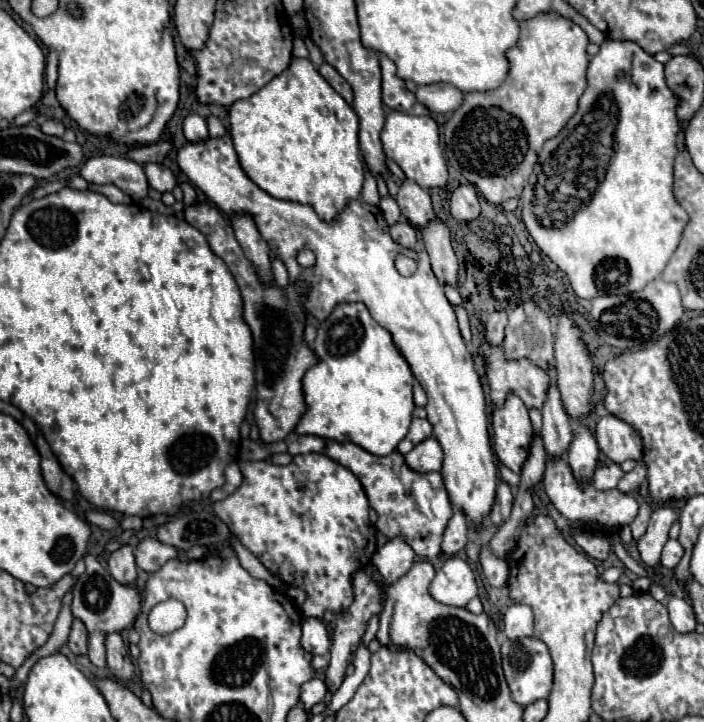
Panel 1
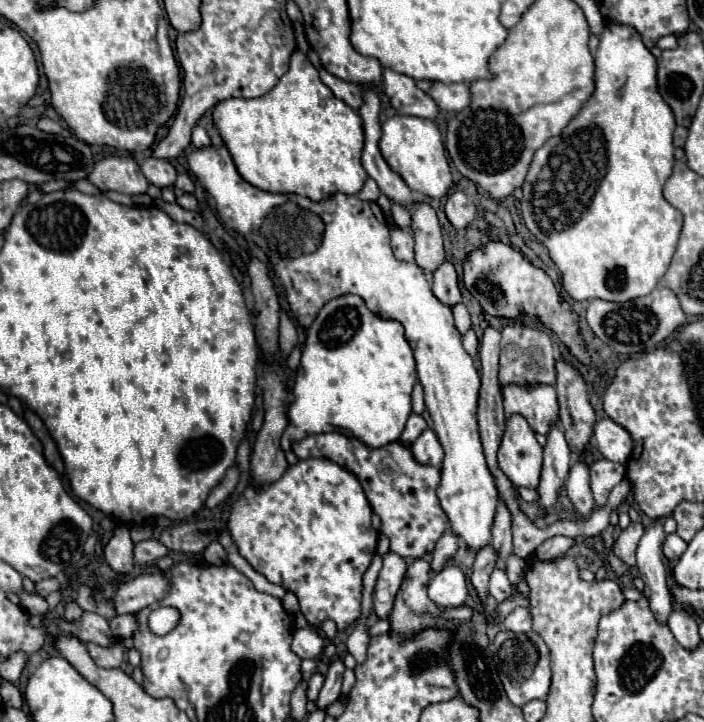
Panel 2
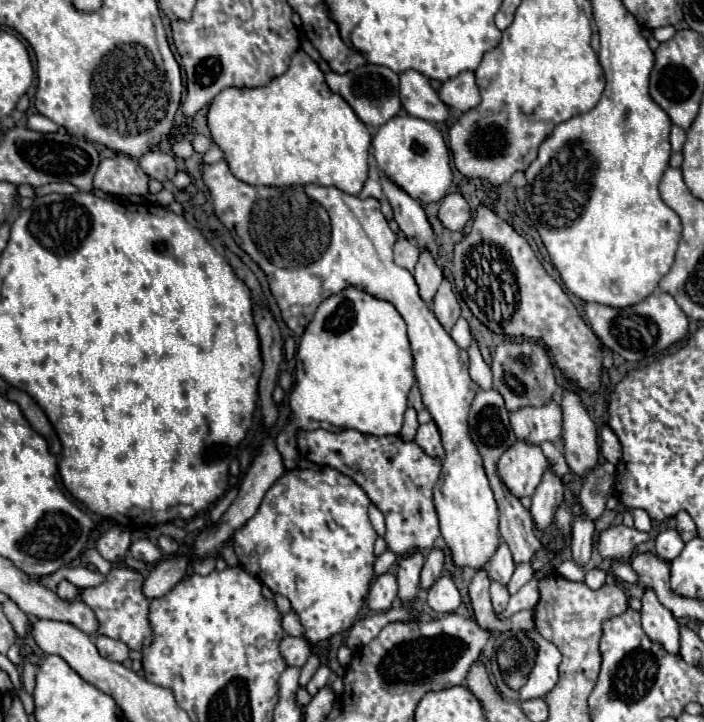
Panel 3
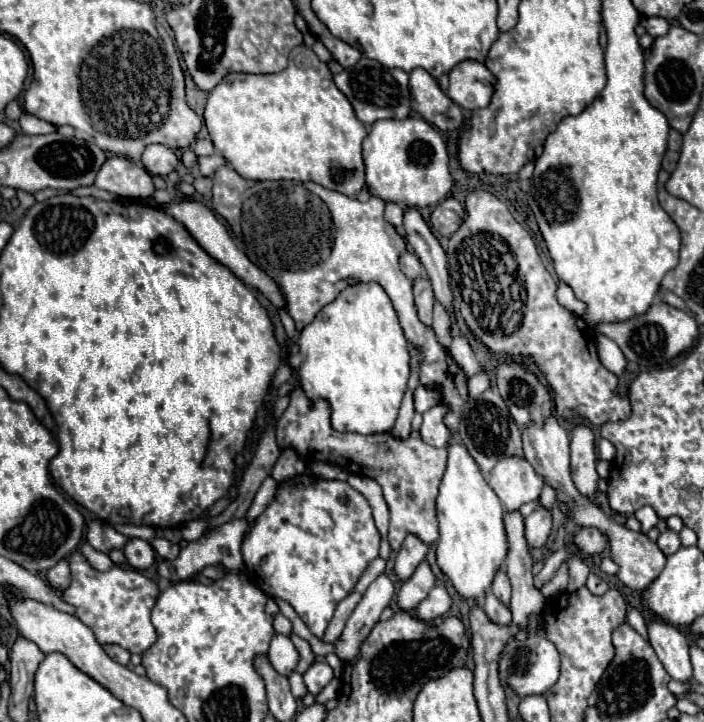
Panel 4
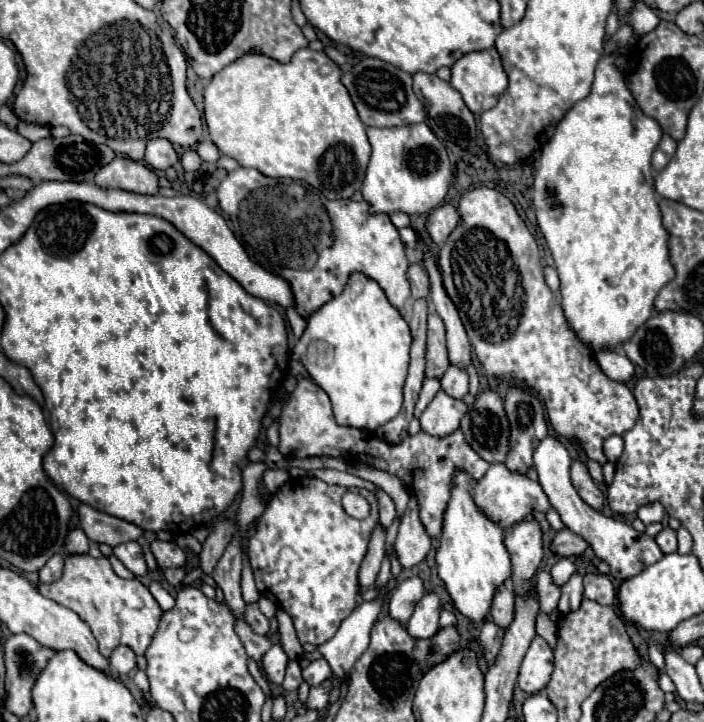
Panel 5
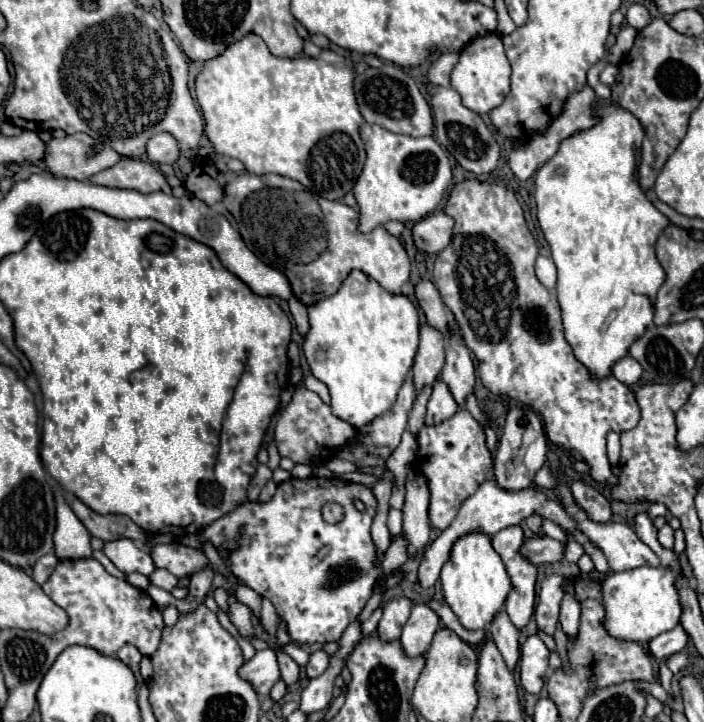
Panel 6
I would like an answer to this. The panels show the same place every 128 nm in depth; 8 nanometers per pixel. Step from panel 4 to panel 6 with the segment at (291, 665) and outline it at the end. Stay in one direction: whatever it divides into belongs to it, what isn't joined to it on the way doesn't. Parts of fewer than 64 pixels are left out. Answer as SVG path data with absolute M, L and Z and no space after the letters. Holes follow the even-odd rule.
M270 648L258 650L254 654L254 658L246 660L240 666L238 676L242 676L242 680L248 680L248 684L252 684L252 688L260 696L268 696L272 684L280 678L280 670L278 670L278 664L276 664L274 650L270 650Z

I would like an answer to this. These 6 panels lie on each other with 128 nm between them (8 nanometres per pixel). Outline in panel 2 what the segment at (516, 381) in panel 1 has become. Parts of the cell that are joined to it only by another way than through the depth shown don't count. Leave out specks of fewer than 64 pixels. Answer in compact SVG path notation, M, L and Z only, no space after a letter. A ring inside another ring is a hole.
M506 386L502 396L506 416L524 416L534 432L546 436L548 428L552 428L552 424L558 424L558 400L554 386Z

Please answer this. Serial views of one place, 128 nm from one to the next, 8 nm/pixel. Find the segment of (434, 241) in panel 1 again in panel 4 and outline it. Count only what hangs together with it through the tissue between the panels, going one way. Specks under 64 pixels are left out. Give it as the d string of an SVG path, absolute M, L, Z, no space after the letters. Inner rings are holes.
M434 304L434 324L432 324L432 330L436 334L436 342L442 348L448 350L450 342L452 342L452 336L450 336L450 316L444 310L444 306L440 306L440 304Z

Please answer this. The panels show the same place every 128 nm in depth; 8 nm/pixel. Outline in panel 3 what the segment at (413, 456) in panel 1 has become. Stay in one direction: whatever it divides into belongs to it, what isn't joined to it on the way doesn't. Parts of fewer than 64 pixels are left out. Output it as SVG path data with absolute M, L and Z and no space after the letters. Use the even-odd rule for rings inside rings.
M430 420L426 424L420 424L414 442L430 456L438 456L444 458L444 448L442 448L442 438L440 438L440 430L438 426Z

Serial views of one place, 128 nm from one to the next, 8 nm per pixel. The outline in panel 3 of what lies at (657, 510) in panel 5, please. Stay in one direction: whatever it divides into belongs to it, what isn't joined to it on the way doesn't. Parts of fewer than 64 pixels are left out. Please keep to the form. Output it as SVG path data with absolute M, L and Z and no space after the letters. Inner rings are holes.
M640 508L634 510L634 524L642 532L650 532L652 530L652 520L650 520L650 516L648 516L646 510L640 510Z

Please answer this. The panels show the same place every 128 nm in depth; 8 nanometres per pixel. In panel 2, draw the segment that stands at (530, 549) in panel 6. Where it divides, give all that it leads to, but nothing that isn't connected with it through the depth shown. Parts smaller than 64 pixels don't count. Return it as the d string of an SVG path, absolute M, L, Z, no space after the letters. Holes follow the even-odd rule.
M630 524L626 530L620 532L620 536L618 536L616 542L614 542L614 554L616 554L622 562L626 562L628 566L631 566L633 578L639 576L638 568L635 567L635 552L636 544L640 542L642 534L644 534L644 526L642 526L642 524Z

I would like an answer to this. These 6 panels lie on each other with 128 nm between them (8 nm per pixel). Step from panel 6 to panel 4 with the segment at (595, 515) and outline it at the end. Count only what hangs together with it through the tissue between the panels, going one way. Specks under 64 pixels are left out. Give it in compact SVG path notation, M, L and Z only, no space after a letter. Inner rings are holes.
M576 426L570 440L570 470L572 480L580 494L594 498L598 492L596 474L596 454L594 454L594 434L588 426Z

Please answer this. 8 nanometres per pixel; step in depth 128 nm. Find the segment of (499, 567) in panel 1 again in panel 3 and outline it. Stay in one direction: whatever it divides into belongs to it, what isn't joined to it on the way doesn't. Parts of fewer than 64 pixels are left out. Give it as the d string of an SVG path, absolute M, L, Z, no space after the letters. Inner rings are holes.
M492 582L490 584L490 596L492 596L492 606L494 606L494 612L504 612L504 608L508 606L508 590L498 584L498 582Z

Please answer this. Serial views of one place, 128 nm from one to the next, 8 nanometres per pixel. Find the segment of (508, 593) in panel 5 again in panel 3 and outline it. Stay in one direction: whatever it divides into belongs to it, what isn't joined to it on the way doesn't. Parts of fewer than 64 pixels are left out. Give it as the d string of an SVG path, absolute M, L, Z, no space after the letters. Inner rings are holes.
M504 542L500 544L500 548L492 556L492 560L486 564L486 572L488 572L490 580L496 580L504 586L510 582L510 578L514 574L514 562L512 562L512 554Z

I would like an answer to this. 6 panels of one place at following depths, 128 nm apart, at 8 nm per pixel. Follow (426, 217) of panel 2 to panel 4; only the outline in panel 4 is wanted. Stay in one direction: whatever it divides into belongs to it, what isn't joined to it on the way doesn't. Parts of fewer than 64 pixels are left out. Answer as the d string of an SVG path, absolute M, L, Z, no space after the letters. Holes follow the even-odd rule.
M420 276L414 284L414 304L416 304L416 310L418 310L418 316L420 316L420 322L424 326L430 326L432 324L432 306L434 306L434 292L432 292L432 286L430 282Z

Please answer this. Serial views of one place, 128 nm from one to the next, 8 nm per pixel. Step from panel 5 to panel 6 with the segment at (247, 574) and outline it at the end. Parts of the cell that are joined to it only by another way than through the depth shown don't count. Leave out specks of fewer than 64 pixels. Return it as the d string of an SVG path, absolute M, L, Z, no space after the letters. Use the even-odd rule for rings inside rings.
M236 584L236 600L240 600L242 604L246 604L252 612L260 612L260 608L258 608L258 594L254 592L254 590L250 590L248 586L244 586L244 584Z

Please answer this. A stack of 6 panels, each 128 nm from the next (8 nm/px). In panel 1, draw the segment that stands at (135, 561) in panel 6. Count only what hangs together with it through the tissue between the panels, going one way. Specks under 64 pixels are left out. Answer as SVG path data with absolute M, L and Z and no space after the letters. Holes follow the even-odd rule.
M150 536L144 538L144 540L136 546L136 550L134 550L138 568L142 568L142 570L148 572L148 574L156 572L162 564L166 564L166 562L172 560L172 558L176 558L176 554L178 554L176 548L172 548L172 546L168 546L168 544L162 544L160 540L150 538Z

